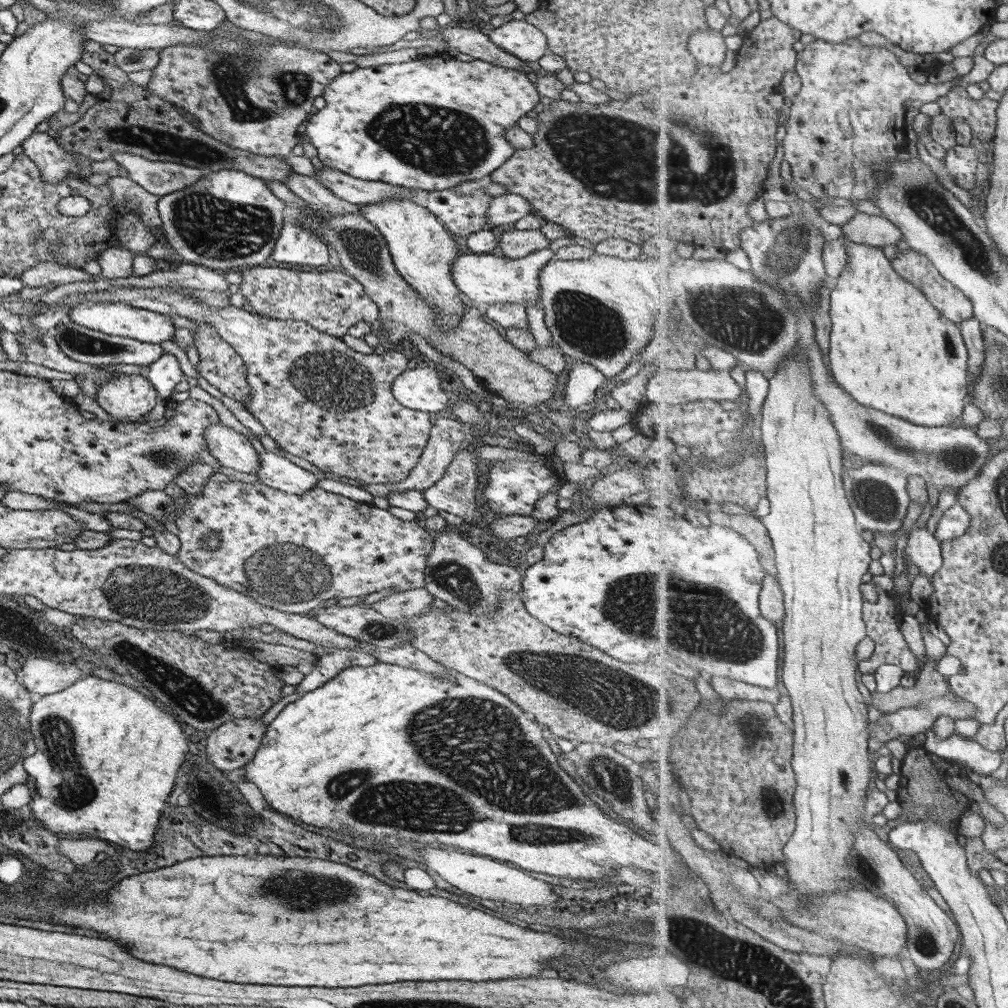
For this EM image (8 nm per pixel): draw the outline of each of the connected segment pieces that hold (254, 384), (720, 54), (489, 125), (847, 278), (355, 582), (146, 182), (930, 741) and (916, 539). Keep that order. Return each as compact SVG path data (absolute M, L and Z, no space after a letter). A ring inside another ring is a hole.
M114 288L109 289L105 291L99 291L99 292L91 292L91 293L85 293L83 294L81 300L79 303L76 303L74 305L69 305L69 310L73 306L77 306L77 304L85 304L85 302L93 302L93 304L99 304L99 302L103 302L104 299L106 299L107 302L111 302L111 304L115 304L115 302L123 302L127 303L131 307L135 308L142 308L157 314L162 314L165 316L172 316L176 314L177 316L183 316L183 318L187 318L188 320L191 320L192 322L197 321L198 323L205 323L208 325L211 325L215 331L217 331L217 334L227 343L230 347L233 347L233 350L240 356L240 360L242 361L242 364L245 366L245 373L247 373L247 376L245 376L245 383L247 383L248 389L250 390L248 392L248 401L246 402L246 410L247 412L251 413L253 418L263 426L263 430L265 430L265 434L269 436L269 438L272 438L274 442L276 443L277 447L280 447L282 450L289 452L289 454L293 454L293 456L298 456L299 458L303 458L303 460L307 460L309 464L313 464L313 466L316 466L321 470L323 473L325 472L331 472L331 474L337 475L337 476L345 476L345 478L352 478L354 480L360 480L361 482L364 482L364 484L393 484L394 482L401 482L404 478L408 477L408 474L410 473L410 470L416 465L416 462L418 461L418 458L420 457L421 450L425 446L426 440L428 439L428 432L431 426L431 422L429 421L429 413L421 412L421 411L414 411L410 408L405 408L402 406L401 403L398 403L392 395L390 386L393 383L393 380L398 376L401 375L401 372L404 372L406 370L407 360L405 359L405 356L401 354L401 352L397 352L391 349L387 352L387 354L378 355L376 353L371 354L361 354L359 352L353 351L351 348L348 348L343 341L341 341L340 337L334 337L329 336L325 332L319 332L317 329L313 328L312 326L309 326L305 321L297 321L293 319L287 319L287 320L275 320L275 319L265 319L264 317L258 317L256 314L250 314L249 312L244 312L243 310L239 310L236 307L233 306L225 306L221 309L211 309L211 307L207 307L207 305L203 305L203 303L199 303L199 301L195 301L195 297L189 297L189 295L181 295L181 293L178 292L178 290L174 292L168 292L166 288Z
M703 27L695 32L690 39L690 51L696 58L698 65L721 66L727 56L725 36L719 30Z
M434 54L432 57L415 56L407 62L397 64L384 64L375 67L356 68L351 72L341 72L325 88L322 94L325 106L315 112L306 121L303 136L317 151L319 162L323 166L330 166L339 172L344 172L359 180L378 180L393 186L420 188L421 190L443 190L457 186L460 182L480 180L485 175L500 167L514 151L514 148L504 137L504 130L525 116L529 110L537 107L538 92L534 87L531 75L525 71L495 66L494 64L471 58L469 62L458 61L446 54Z
M784 122L777 126L777 134L775 134L775 140L777 140L777 154L775 154L775 160L770 164L768 177L765 180L763 188L763 196L766 201L800 202L801 206L799 212L801 212L805 218L809 218L809 220L815 224L815 228L819 228L819 230L823 232L823 236L825 236L827 243L834 243L843 239L842 252L847 254L847 262L845 263L846 268L843 270L843 273L838 276L837 280L833 282L831 296L830 318L832 319L832 331L829 366L833 368L831 372L834 379L836 381L839 380L839 382L843 384L843 388L845 388L845 390L849 390L857 402L861 402L861 404L865 404L865 406L871 406L871 408L877 408L877 410L883 410L883 412L889 412L889 414L898 416L899 418L912 422L913 424L928 427L942 427L952 424L960 424L962 421L962 414L968 405L970 384L968 379L970 354L968 345L964 339L964 333L962 332L960 325L943 315L941 311L937 310L937 308L933 306L932 302L928 300L928 297L925 296L925 294L921 292L921 290L915 284L911 284L912 282L909 279L906 279L897 273L895 266L892 264L892 260L889 260L889 258L885 256L885 252L883 252L881 247L858 244L852 242L849 239L846 239L843 237L841 228L826 223L819 215L818 210L816 210L808 201L803 201L797 197L797 192L795 192L795 181L785 180L785 178L781 176L781 162L783 162L784 159L783 139L786 135L786 131L787 129L785 128Z
M230 480L227 482L207 481L202 484L200 495L189 495L187 498L187 508L183 508L183 512L174 516L175 528L177 528L177 536L179 539L179 548L176 556L189 570L200 574L201 576L213 579L216 583L229 587L231 590L237 591L239 594L255 599L255 602L261 603L263 606L291 614L304 614L309 610L321 606L325 600L329 598L349 598L349 596L365 596L371 592L379 592L385 588L393 588L393 590L406 591L414 588L424 588L424 568L426 558L432 549L432 535L427 532L419 521L405 522L393 517L387 509L379 509L373 504L363 504L353 501L345 496L327 492L318 487L311 487L303 494L291 494L283 492L261 483L247 483L239 480ZM207 534L217 534L219 536L217 548L205 548L203 546L203 536Z
M113 152L113 162L130 172L129 180L133 180L147 192L160 196L181 190L200 179L204 171L174 162L145 160L127 152Z
M929 730L923 747L944 761L964 762L970 770L979 775L996 772L1003 762L1001 754L986 750L983 746L977 745L973 739L963 738L957 733L947 740L939 740L937 734Z
M926 527L909 532L905 552L908 564L914 564L928 578L934 578L944 563L942 542Z

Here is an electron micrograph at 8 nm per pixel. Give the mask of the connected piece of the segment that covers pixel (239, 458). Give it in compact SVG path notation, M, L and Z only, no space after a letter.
M221 421L211 423L203 432L204 444L220 466L256 476L258 454L245 436Z

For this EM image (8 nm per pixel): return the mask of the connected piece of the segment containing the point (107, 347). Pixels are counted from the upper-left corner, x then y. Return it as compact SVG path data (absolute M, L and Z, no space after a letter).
M66 318L55 325L50 333L55 338L59 350L75 362L83 362L91 366L98 366L99 364L125 364L125 365L139 365L144 368L149 368L151 364L155 363L161 356L163 350L158 344L151 344L148 342L141 342L140 340L133 340L124 336L113 336L103 334L101 331L97 332L89 330L83 326L79 326Z

